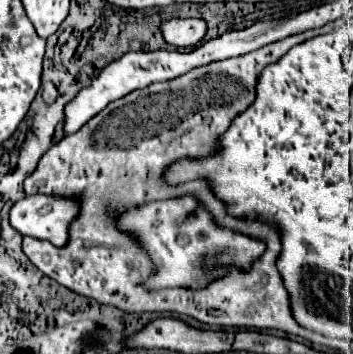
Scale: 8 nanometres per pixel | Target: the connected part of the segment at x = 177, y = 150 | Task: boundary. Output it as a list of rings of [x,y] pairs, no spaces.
[[[330,26],[308,30],[244,56],[198,66],[174,80],[156,82],[128,94],[128,98],[108,104],[106,110],[92,118],[92,122],[84,124],[78,132],[64,136],[40,158],[36,170],[24,180],[24,192],[80,194],[80,218],[72,224],[66,248],[56,248],[50,242],[24,236],[22,248],[28,260],[76,294],[114,306],[122,312],[178,312],[210,326],[282,330],[302,338],[302,326],[292,316],[290,294],[276,268],[282,248],[280,228],[274,222],[232,218],[228,212],[216,212],[208,206],[222,226],[264,240],[268,246],[266,254],[262,254],[248,274],[228,274],[228,278],[212,282],[212,286],[204,290],[170,288],[152,290],[152,294],[148,294],[148,290],[140,290],[140,278],[152,274],[152,262],[148,262],[144,250],[140,250],[128,234],[116,230],[116,214],[148,200],[182,196],[184,190],[180,186],[172,190],[172,184],[164,184],[168,166],[184,158],[194,160],[206,158],[208,154],[212,156],[220,148],[220,136],[228,130],[232,120],[254,102],[260,72],[268,64],[278,62],[292,46],[330,30]]]

